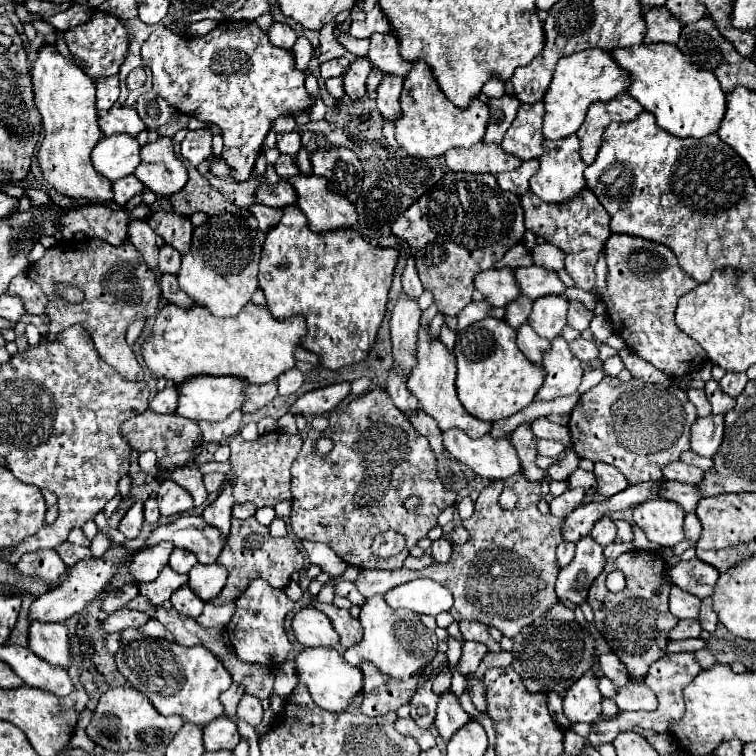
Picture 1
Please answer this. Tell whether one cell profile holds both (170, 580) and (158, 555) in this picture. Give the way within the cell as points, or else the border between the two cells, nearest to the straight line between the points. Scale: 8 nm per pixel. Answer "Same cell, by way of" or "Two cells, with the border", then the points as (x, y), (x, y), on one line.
Two cells, with the border (139, 583), (155, 581), (158, 578), (158, 575), (160, 575), (160, 573), (162, 572), (162, 569), (166, 567), (166, 565), (168, 564)

